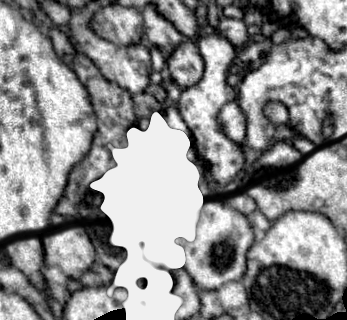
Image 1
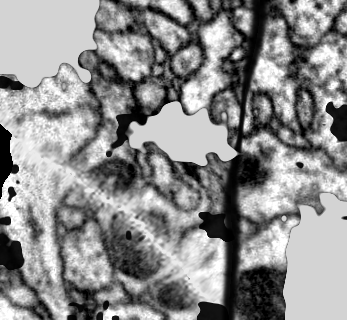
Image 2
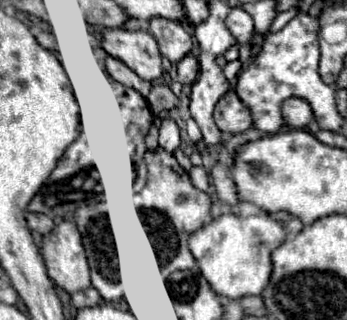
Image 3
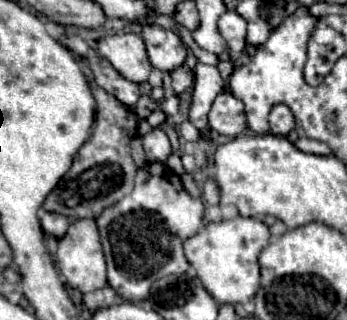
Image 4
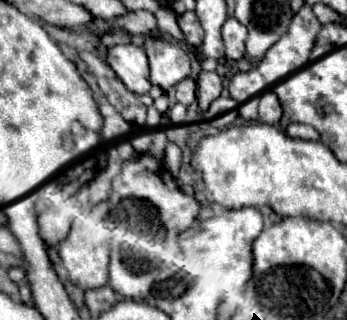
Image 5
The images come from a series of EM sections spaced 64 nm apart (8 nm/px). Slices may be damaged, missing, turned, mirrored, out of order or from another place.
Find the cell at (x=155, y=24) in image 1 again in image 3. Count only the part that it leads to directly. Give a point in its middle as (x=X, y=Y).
(x=174, y=42)

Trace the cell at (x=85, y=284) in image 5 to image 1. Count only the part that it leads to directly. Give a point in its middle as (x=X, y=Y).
(x=65, y=242)

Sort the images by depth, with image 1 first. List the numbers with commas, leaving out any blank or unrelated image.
1, 2, 3, 4, 5

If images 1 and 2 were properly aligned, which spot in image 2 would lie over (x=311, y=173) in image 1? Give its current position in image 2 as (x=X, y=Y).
(x=300, y=179)

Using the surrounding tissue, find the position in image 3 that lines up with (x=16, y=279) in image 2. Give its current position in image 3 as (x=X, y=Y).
(x=1, y=277)

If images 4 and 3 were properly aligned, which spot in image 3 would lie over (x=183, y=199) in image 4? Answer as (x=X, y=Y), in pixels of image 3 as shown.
(x=192, y=197)

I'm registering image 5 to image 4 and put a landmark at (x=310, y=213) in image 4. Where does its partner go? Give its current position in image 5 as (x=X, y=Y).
(x=299, y=200)

